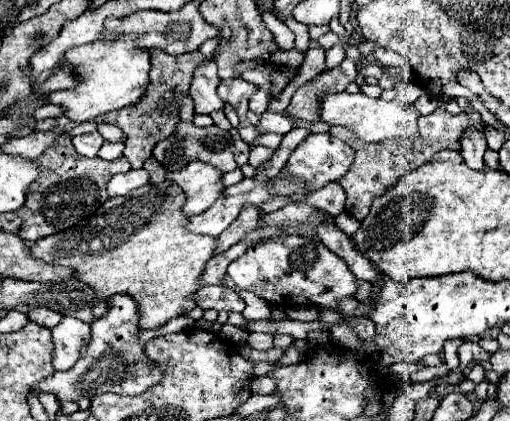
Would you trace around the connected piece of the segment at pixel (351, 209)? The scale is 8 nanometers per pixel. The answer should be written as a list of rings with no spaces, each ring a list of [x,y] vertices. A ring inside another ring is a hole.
[[[436,108],[432,114],[426,114],[426,116],[420,116],[418,120],[418,128],[420,128],[420,136],[416,136],[416,140],[384,140],[384,142],[376,142],[376,144],[368,144],[368,142],[362,142],[358,138],[354,138],[348,130],[344,128],[332,128],[330,132],[334,136],[342,136],[352,148],[354,148],[354,162],[352,162],[352,168],[346,172],[346,176],[338,182],[344,192],[346,192],[346,212],[352,214],[356,220],[364,220],[366,214],[370,212],[370,204],[376,196],[384,194],[386,190],[390,190],[398,180],[400,176],[404,176],[406,172],[422,166],[424,162],[428,162],[436,152],[448,148],[448,150],[456,150],[460,152],[460,136],[462,136],[462,128],[464,126],[475,127],[480,129],[484,122],[482,120],[475,121],[460,112],[456,116],[448,114],[446,110],[440,110]]]

